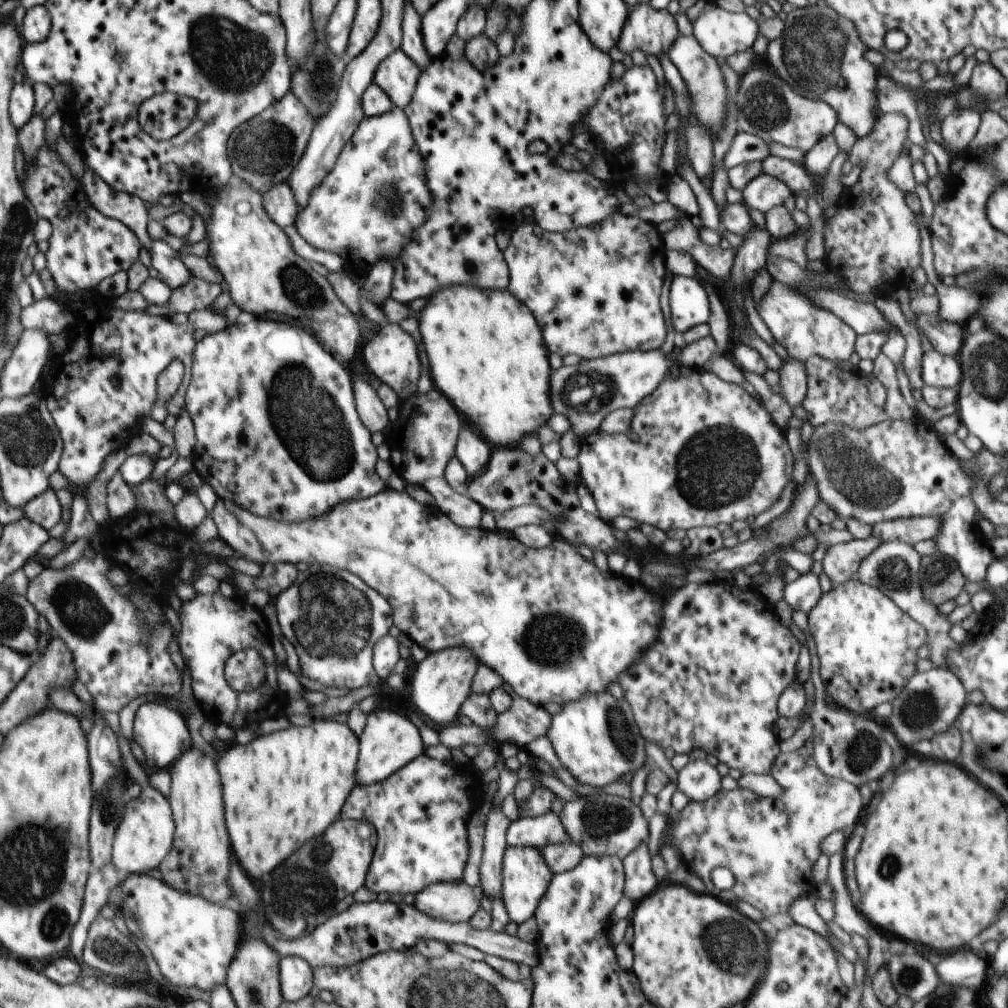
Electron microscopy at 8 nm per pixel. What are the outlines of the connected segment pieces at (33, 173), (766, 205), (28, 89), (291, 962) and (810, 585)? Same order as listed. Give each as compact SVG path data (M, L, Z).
M42 144L34 158L25 159L25 176L20 186L32 202L39 218L52 225L49 249L45 254L47 269L57 287L66 294L96 291L105 278L128 272L139 260L140 241L133 230L120 220L98 212L84 192L81 180L75 178L55 150Z
M766 173L754 178L742 191L744 204L764 213L774 207L782 206L784 200L794 194L785 182L780 182L778 178Z
M28 80L13 84L9 117L16 130L24 128L25 124L33 117L35 104L33 85Z
M299 956L278 959L278 978L284 1001L306 998L315 985L313 968Z
M810 572L799 575L790 584L785 584L783 598L794 610L809 613L818 604L818 600L822 598L818 575Z

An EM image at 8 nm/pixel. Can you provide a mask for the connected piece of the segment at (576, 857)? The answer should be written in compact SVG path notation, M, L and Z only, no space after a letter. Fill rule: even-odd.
M572 842L549 844L540 849L540 854L542 854L546 866L554 873L563 873L567 870L572 870L584 858L584 852L580 850L580 846Z

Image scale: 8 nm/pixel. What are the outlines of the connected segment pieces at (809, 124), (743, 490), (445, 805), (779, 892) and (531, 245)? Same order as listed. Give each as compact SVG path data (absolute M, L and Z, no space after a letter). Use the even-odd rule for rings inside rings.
M751 68L741 76L736 92L738 132L748 132L764 142L800 148L807 153L828 134L833 134L838 115L826 102L798 94L778 75L762 68Z
M694 370L680 378L666 374L658 390L633 408L629 433L598 431L581 437L581 444L577 456L579 482L590 490L598 516L604 522L626 516L665 533L670 528L689 530L758 516L778 500L791 481L794 468L787 436L774 424L761 400L756 401L739 384L726 382L704 370Z
M422 753L386 780L366 786L357 784L352 789L342 806L341 818L354 819L363 822L364 825L372 825L377 834L372 864L364 882L364 886L370 892L404 896L416 894L428 888L430 884L462 881L469 854L467 826L473 811L476 812L475 810L480 808L480 801L473 802L470 798L466 780L476 778L476 774L477 772L472 772L468 776L460 776L452 766L438 762L438 759Z
M798 751L780 752L770 775L784 790L778 798L761 797L740 787L727 791L721 788L704 802L689 801L678 814L678 820L674 820L673 830L670 832L673 836L672 843L680 850L682 862L701 878L708 895L720 898L725 903L736 900L748 902L765 917L788 914L788 908L796 898L816 893L817 884L812 877L812 866L822 854L821 842L832 832L852 829L863 820L865 813L859 787L846 780L826 776L818 768L813 755L806 756ZM718 866L728 868L734 875L736 883L732 888L721 890L712 883L710 874Z
M612 214L599 223L598 228L584 226L561 233L544 230L532 221L516 227L510 244L503 250L510 270L508 291L532 311L549 352L562 358L576 354L592 360L626 351L661 349L668 334L660 304L668 271L665 263L668 250L662 233L655 224L636 214Z

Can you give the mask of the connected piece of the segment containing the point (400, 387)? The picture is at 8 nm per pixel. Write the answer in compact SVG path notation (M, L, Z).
M385 323L379 326L375 337L361 345L362 354L366 366L374 373L374 376L391 386L400 401L407 400L417 392L417 384L422 370L418 343L398 323Z

